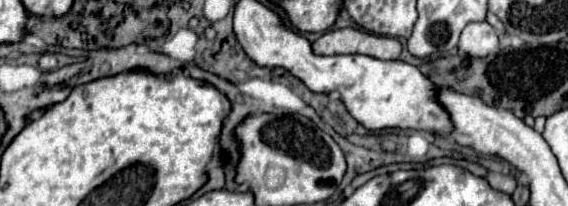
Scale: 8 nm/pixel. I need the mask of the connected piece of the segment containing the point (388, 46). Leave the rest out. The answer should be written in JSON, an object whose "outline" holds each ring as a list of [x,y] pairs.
{"outline":[[[341,28],[325,32],[313,42],[313,50],[315,54],[367,54],[379,60],[397,60],[401,54],[401,44],[391,36]]]}

